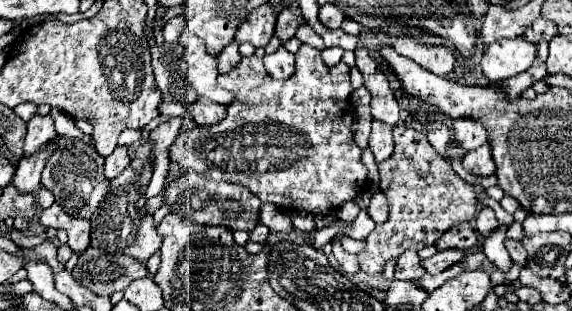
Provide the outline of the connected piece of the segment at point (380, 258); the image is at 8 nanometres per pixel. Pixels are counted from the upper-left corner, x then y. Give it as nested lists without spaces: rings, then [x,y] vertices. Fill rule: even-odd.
[[[396,125],[394,143],[396,149],[390,159],[380,163],[380,187],[390,201],[390,219],[376,225],[366,239],[366,249],[358,253],[360,269],[368,275],[380,275],[386,261],[400,257],[406,249],[420,251],[434,245],[446,229],[474,219],[478,211],[474,187],[454,173],[446,157],[434,151],[422,131]]]

